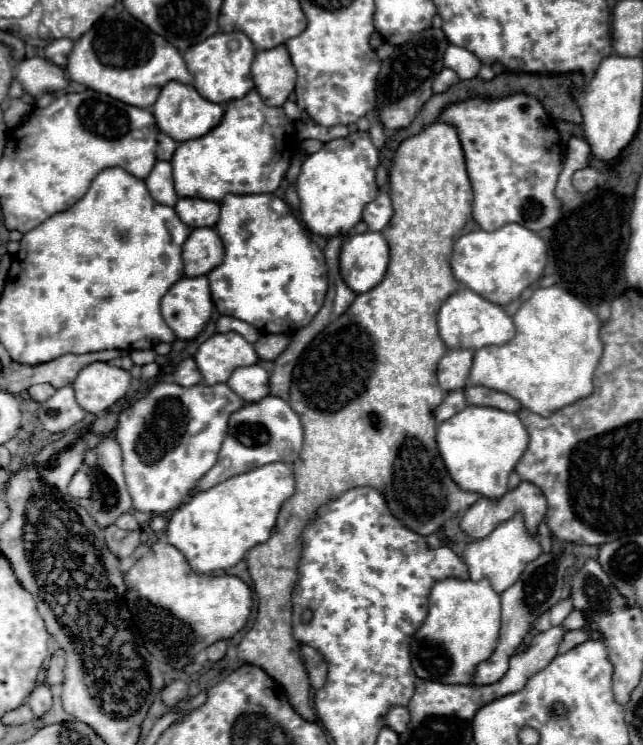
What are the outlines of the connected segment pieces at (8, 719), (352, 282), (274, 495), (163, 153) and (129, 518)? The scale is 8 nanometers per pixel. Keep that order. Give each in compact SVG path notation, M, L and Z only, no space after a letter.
M21 705L17 707L13 713L7 713L1 721L5 725L11 725L11 727L17 727L17 725L23 725L23 723L29 723L33 719L33 713L29 709L29 705Z
M355 233L349 235L341 245L341 277L355 293L365 293L373 289L385 275L387 263L389 245L381 233Z
M269 463L247 473L233 475L215 487L191 497L173 511L167 525L167 543L177 547L193 573L209 575L235 567L249 549L265 543L275 527L277 513L295 491L293 469L287 463Z
M165 133L157 135L157 159L159 161L171 161L175 149L177 149L177 143L169 135Z
M123 513L119 519L117 519L117 523L115 523L119 529L125 529L125 531L133 531L133 529L139 529L141 525L139 525L139 521L131 515L131 513Z

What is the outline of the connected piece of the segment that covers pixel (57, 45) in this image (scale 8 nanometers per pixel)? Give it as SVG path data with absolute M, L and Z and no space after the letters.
M57 39L57 41L51 41L51 43L45 47L45 57L47 57L51 63L55 63L55 65L65 67L71 49L73 49L73 41L69 41L69 39Z

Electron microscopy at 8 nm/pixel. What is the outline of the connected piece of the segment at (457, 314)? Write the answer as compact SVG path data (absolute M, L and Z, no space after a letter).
M461 289L443 303L439 317L437 317L437 325L439 325L439 335L443 343L447 345L447 349L477 351L489 345L505 345L507 341L513 339L513 333L515 333L513 321L505 313L505 309L499 305L493 305L491 301L473 293L471 289Z

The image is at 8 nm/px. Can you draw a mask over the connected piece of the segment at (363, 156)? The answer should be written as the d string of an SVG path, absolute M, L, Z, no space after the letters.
M365 131L351 133L345 139L325 143L317 153L307 155L297 177L297 195L301 201L301 219L311 233L321 237L347 237L361 221L363 209L379 187L375 183L375 171L379 165L379 151L371 143Z

